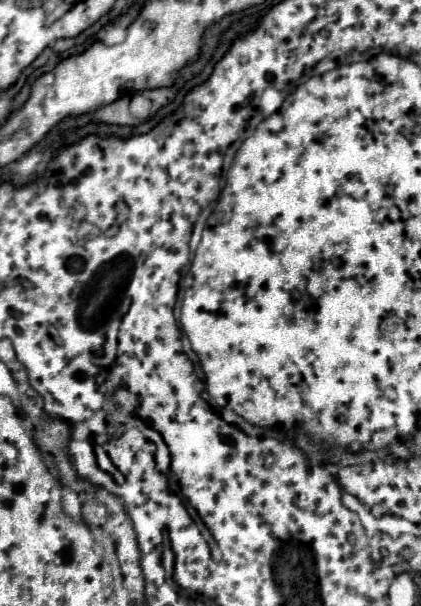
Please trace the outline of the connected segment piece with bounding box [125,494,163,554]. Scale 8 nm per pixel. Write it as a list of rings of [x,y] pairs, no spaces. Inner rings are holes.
[[[147,494],[145,498],[141,496],[141,508],[137,508],[137,504],[131,504],[133,508],[125,508],[125,512],[129,514],[133,528],[139,536],[137,536],[137,542],[139,542],[139,550],[141,554],[143,552],[149,552],[153,550],[159,542],[162,542],[159,548],[155,550],[163,550],[163,522],[159,520],[157,516],[157,510],[151,502],[147,502]],[[149,534],[149,536],[147,536]]]

